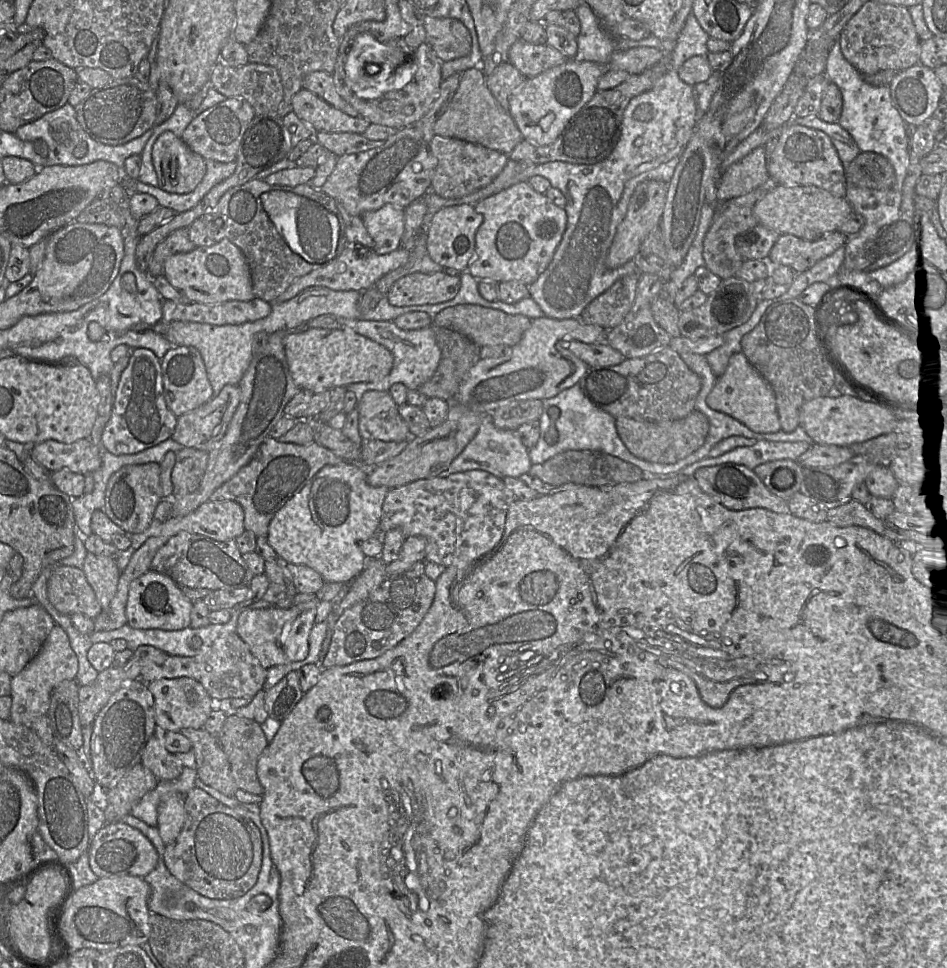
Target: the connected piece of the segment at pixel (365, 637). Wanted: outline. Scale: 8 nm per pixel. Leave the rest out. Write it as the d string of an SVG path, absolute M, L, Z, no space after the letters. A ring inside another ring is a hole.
M408 570L388 576L367 599L345 610L337 619L329 649L319 665L327 669L380 657L419 626L434 601L435 592L435 581L426 575L414 575Z

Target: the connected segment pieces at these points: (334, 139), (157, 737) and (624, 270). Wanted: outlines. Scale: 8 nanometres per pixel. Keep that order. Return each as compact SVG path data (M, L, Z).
M316 131L314 139L327 151L333 152L337 156L363 152L384 143L382 140L370 140L362 134L353 132Z
M160 731L150 737L142 755L142 764L159 781L175 780L181 775L184 769L184 765L176 754L166 749Z
M691 12L676 41L672 54L672 69L651 90L643 92L629 101L623 112L619 142L608 158L594 164L575 164L566 161L534 163L530 160L509 158L502 172L490 184L461 199L462 204L475 205L480 200L499 193L518 182L528 181L535 175L547 178L551 186L559 189L565 195L567 199L564 207L567 213L565 232L548 267L536 281L529 285L530 296L540 306L545 316L554 319L580 318L587 305L611 287L615 281L626 275L639 275L640 278L640 272L634 260L614 269L608 268L606 266L607 253L617 227L626 215L629 200L636 186L645 180L670 182L694 133L697 121L702 117L702 113L708 110L713 95L720 86L721 72L719 71L713 71L706 81L695 86L684 82L678 74L679 68L689 58L707 56L709 39L709 34L701 27L695 14Z

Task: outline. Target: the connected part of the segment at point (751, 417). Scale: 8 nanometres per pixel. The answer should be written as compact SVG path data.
M734 353L728 366L706 398L707 405L738 420L756 433L775 433L781 430L776 397L771 385L749 363L744 353Z

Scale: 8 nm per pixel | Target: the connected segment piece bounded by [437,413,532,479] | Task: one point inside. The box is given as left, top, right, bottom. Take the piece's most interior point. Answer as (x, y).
(500, 452)

